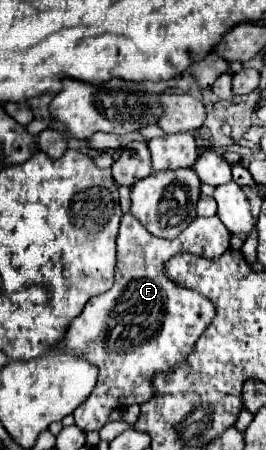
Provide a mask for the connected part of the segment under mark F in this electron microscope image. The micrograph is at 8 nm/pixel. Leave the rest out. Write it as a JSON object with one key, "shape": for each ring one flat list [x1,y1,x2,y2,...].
{"shape":[[124,214,116,240,116,280,114,286,88,300,84,312,68,326,60,348,80,352,98,368,98,384,90,398,74,410,76,426,84,432,98,432,114,410,142,404,152,398,152,378,156,372,168,372,184,360,196,340,212,322,216,308,194,290,172,284,164,276,164,264,178,252,190,252,204,258,218,258,230,246,230,232,218,216,196,218,180,236,164,240,152,236,132,216]]}

